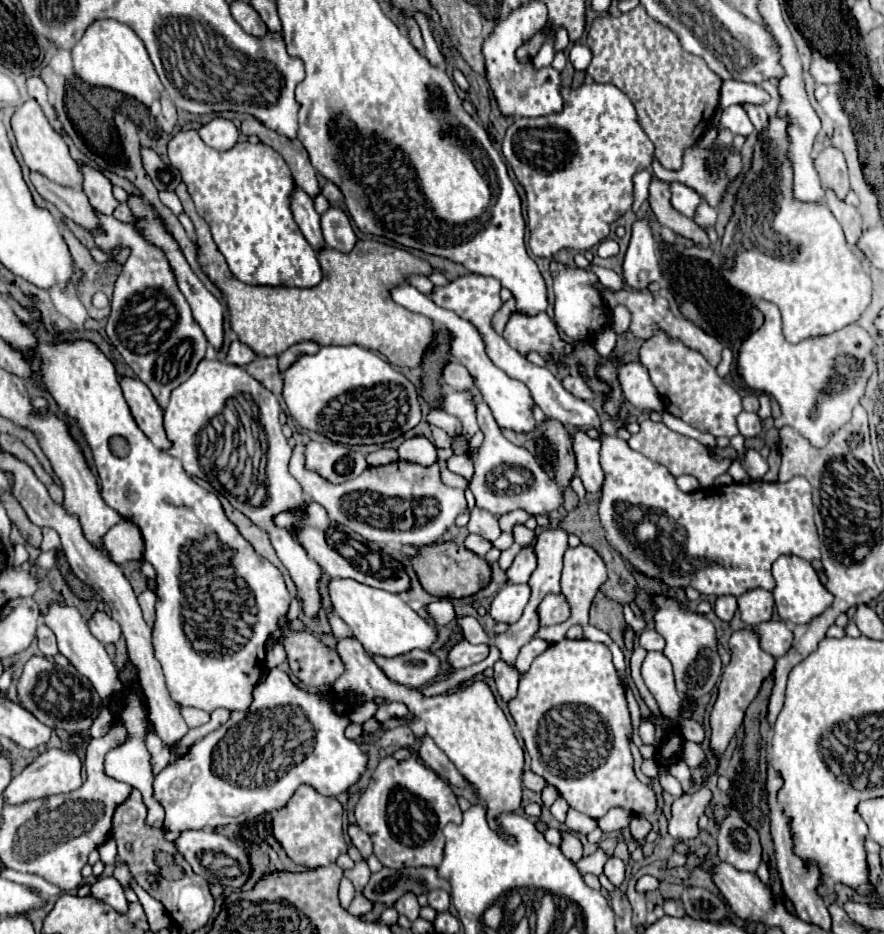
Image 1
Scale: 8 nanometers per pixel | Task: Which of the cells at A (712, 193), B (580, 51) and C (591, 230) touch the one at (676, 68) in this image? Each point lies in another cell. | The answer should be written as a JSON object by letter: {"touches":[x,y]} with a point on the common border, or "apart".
{"A":{"touches":[692,145]},"B":{"touches":[592,56]},"C":{"touches":[633,107]}}

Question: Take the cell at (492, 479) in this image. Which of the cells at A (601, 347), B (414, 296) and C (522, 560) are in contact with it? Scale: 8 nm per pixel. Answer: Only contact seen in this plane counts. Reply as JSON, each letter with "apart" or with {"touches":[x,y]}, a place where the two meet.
{"A":"apart","B":{"touches":[478,390]},"C":"apart"}

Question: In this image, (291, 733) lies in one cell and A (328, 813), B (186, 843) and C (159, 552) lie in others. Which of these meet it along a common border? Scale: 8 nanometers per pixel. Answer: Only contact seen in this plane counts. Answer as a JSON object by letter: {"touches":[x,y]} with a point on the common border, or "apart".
{"A":{"touches":[295,792]},"B":{"touches":[195,829]},"C":{"touches":[252,696]}}

